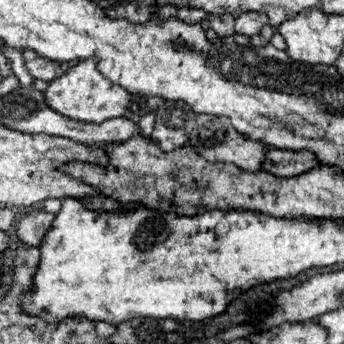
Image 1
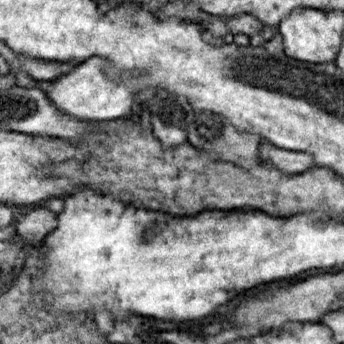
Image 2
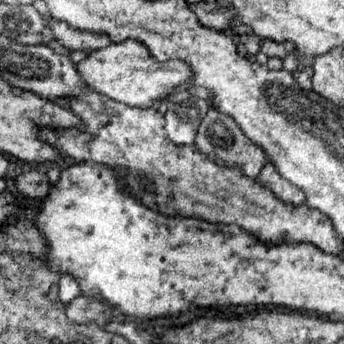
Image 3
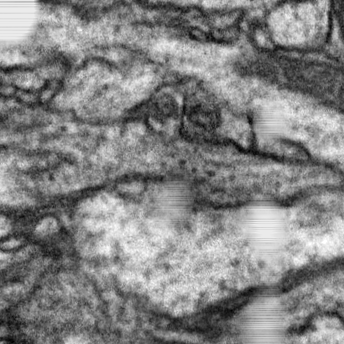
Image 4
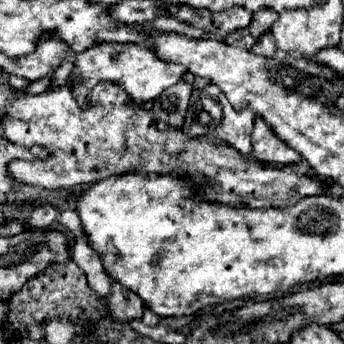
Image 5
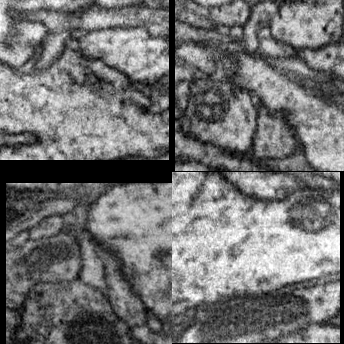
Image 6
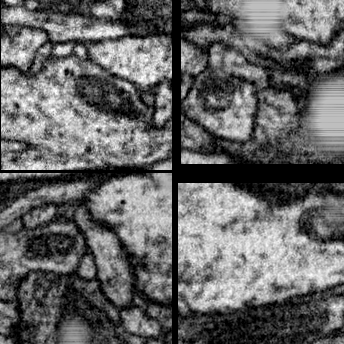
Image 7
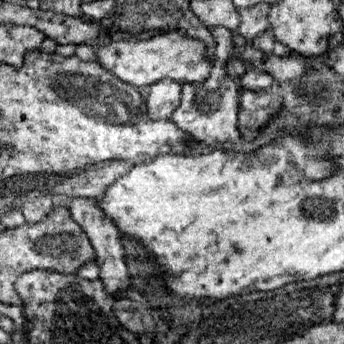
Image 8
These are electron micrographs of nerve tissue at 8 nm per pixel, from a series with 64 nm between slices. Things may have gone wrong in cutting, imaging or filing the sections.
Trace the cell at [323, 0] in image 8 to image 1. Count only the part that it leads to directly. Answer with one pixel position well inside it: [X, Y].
[315, 38]

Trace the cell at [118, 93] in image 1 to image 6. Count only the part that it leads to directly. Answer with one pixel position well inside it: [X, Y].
[145, 60]

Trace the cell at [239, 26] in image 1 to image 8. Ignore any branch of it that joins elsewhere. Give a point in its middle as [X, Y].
[219, 12]

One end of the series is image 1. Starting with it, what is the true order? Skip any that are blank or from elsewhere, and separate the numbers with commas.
1, 2, 3, 4, 5, 6, 7, 8

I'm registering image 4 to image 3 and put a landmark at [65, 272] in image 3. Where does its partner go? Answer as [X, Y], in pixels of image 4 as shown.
[105, 302]

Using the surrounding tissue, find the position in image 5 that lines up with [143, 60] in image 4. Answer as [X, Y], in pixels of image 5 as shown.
[151, 58]

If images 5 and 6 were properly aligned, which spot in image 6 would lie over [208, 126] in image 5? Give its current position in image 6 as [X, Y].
[211, 124]

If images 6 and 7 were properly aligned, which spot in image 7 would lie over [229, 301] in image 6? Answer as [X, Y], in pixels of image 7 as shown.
[239, 314]

